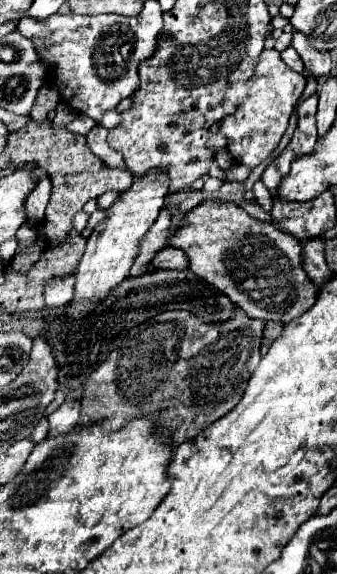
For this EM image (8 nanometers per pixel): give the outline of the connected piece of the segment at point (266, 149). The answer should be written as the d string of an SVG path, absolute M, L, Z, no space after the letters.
M276 49L262 51L260 61L254 69L254 79L252 79L248 97L238 105L238 109L232 115L220 121L220 131L228 139L226 149L230 151L234 163L246 165L248 169L252 169L260 165L278 147L288 127L288 119L300 95L304 93L304 87L306 87L304 75L286 67L286 63L282 61Z

